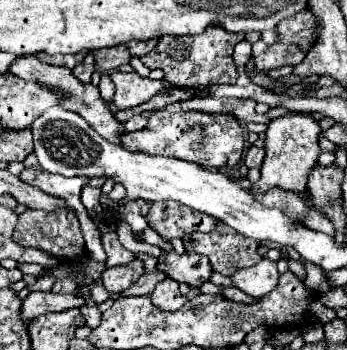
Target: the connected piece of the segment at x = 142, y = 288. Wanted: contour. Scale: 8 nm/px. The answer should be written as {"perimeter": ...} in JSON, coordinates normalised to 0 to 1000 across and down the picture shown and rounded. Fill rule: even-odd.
{"perimeter":[[[450,766],[450,771],[421,771],[421,777],[398,794],[398,806],[380,811],[380,823],[369,823],[369,834],[357,834],[357,846],[409,846],[409,840],[432,846],[432,840],[444,834],[444,817],[450,817],[455,806],[467,806],[473,794],[484,794],[484,789],[473,789],[473,777],[461,777],[455,766]]]}

